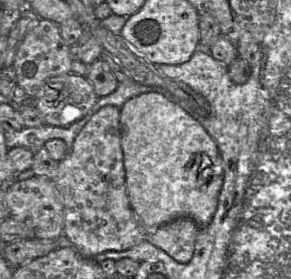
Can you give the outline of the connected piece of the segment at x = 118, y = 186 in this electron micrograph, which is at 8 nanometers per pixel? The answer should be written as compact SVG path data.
M107 105L91 117L75 138L69 153L58 163L56 176L51 180L63 207L63 235L72 242L72 247L81 257L94 258L103 252L125 251L142 242L149 242L165 251L179 263L187 263L192 259L199 227L191 219L177 218L155 231L146 231L129 204L121 147L120 108Z

